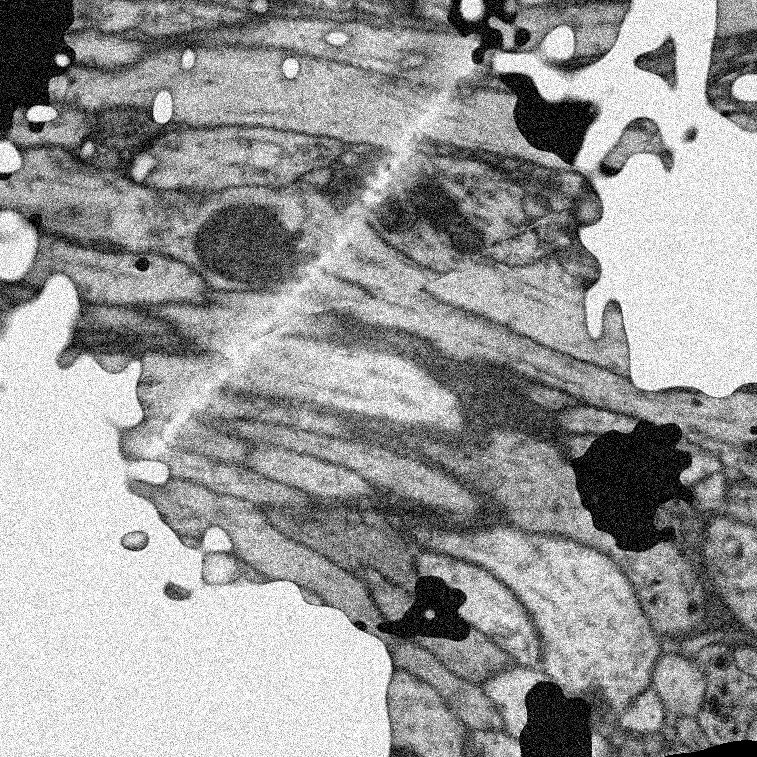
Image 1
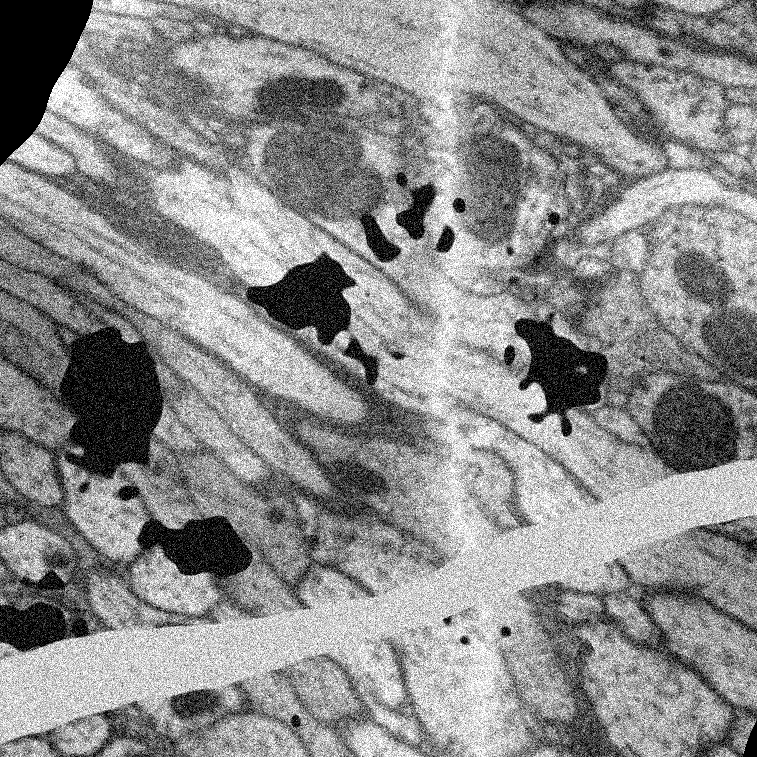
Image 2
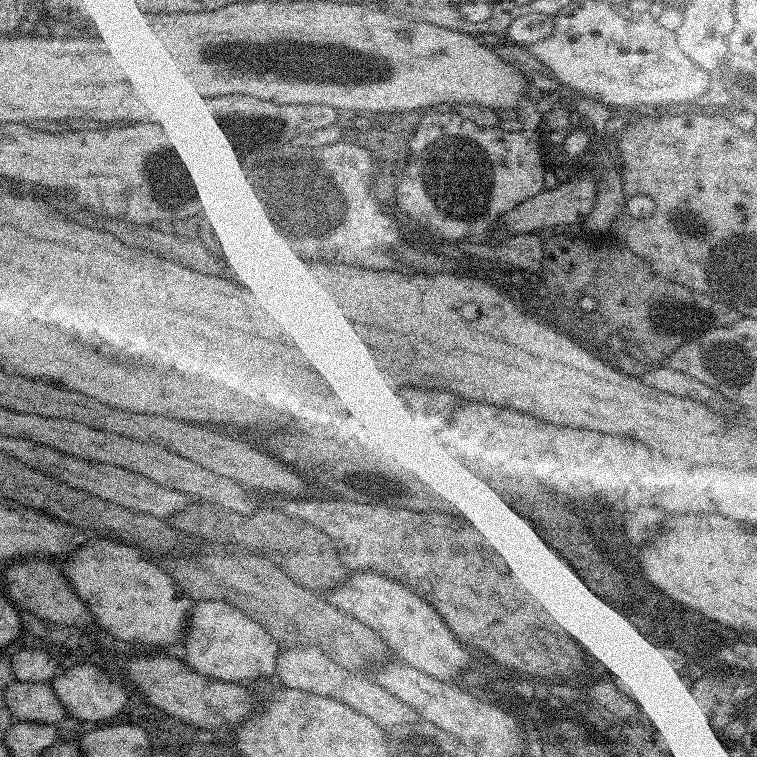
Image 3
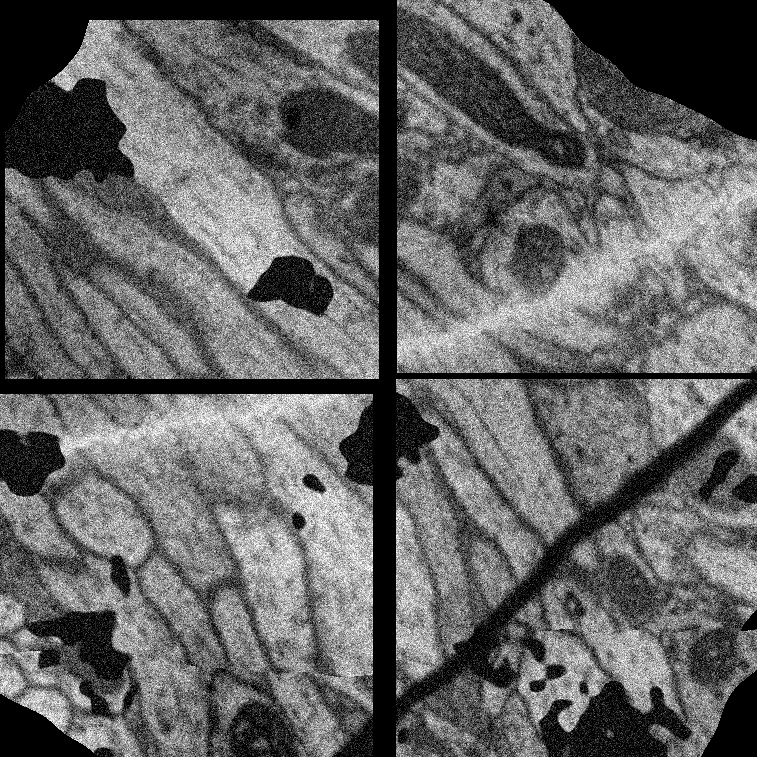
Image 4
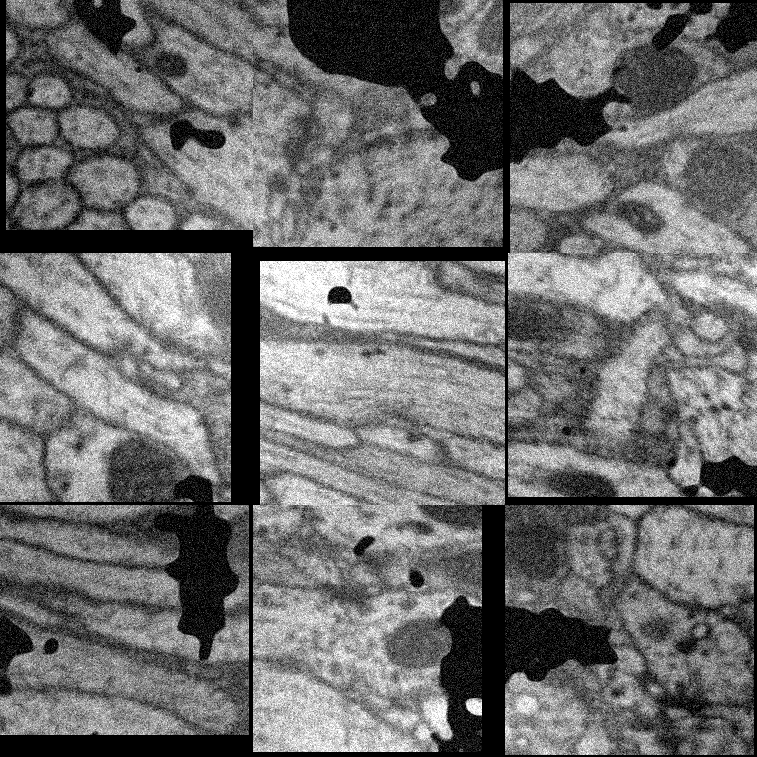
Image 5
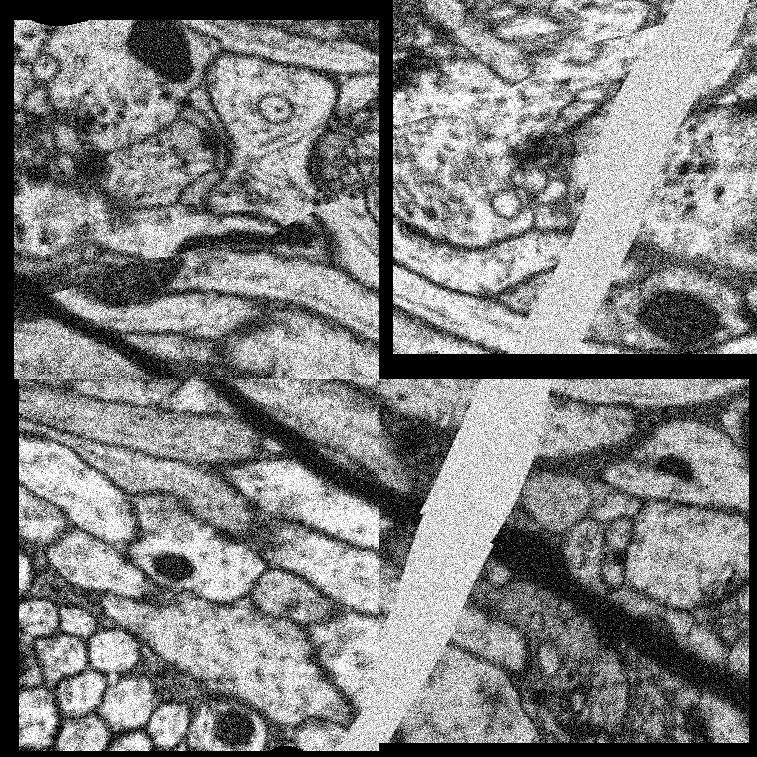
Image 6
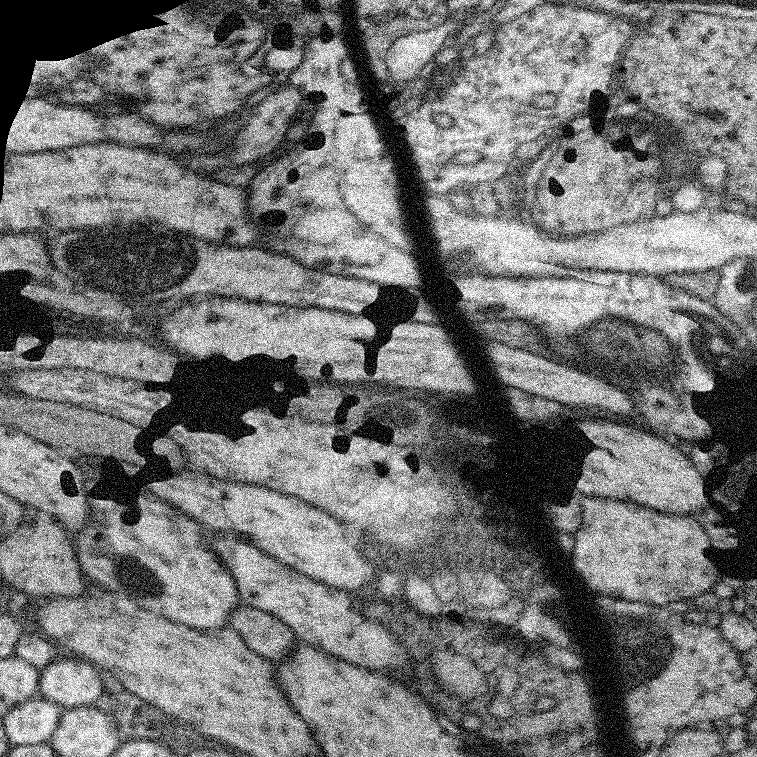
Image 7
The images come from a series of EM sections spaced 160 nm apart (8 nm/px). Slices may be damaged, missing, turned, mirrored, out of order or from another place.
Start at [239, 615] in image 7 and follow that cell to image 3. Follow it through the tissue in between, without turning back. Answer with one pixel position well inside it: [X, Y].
[311, 669]

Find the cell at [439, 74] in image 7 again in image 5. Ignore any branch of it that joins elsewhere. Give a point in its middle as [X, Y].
[747, 436]

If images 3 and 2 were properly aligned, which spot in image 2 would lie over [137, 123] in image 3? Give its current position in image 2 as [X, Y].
[244, 32]

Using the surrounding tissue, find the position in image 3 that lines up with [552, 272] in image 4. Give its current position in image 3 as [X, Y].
[475, 168]

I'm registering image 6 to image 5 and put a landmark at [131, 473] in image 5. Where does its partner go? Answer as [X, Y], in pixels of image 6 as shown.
[484, 705]

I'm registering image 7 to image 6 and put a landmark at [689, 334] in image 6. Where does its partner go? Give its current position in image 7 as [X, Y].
[635, 364]

